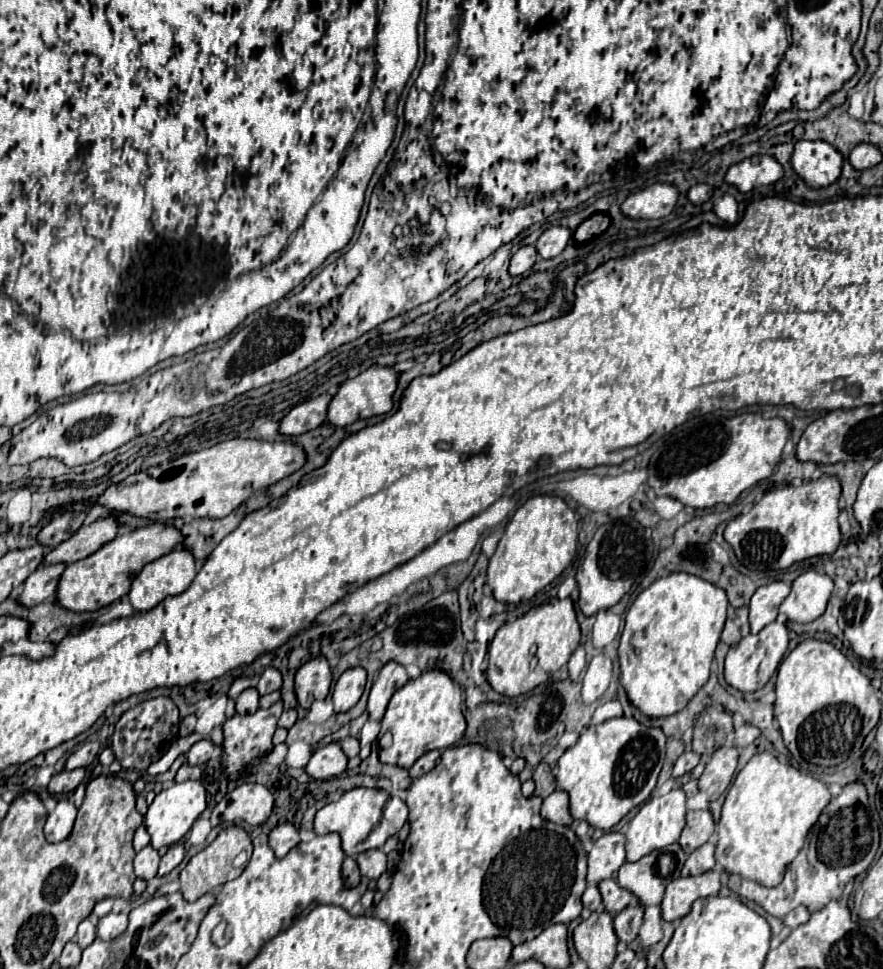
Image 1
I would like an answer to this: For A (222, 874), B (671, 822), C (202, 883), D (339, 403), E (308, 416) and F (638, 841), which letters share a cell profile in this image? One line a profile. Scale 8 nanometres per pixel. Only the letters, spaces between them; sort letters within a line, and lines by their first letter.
A C
B F
D
E

